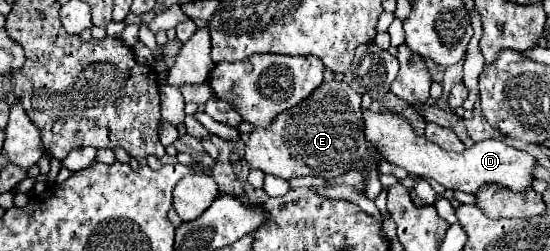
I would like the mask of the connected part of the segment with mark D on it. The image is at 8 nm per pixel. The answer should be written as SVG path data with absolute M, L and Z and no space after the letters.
M364 111L364 135L368 141L368 147L376 151L380 161L394 163L402 169L406 169L412 175L424 177L424 179L434 179L446 189L452 191L464 191L464 193L476 193L480 185L484 183L498 183L514 191L528 189L534 181L532 169L534 169L534 159L526 151L518 151L514 147L504 145L502 141L488 139L488 141L478 141L474 147L462 151L462 153L450 153L426 139L424 135L416 135L414 129L410 127L408 119L398 115L398 113L372 113Z

